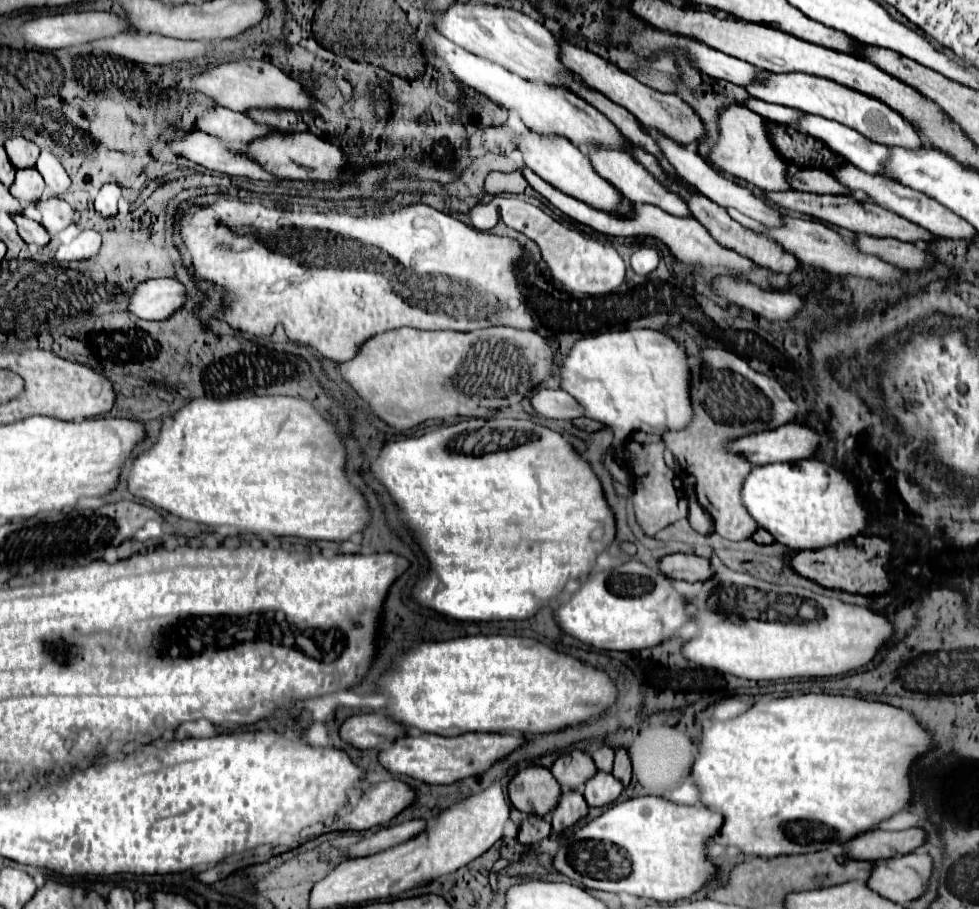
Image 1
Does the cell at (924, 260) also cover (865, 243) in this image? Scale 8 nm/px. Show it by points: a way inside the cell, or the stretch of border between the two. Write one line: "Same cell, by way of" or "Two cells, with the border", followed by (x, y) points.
Same cell, by way of (895, 254)

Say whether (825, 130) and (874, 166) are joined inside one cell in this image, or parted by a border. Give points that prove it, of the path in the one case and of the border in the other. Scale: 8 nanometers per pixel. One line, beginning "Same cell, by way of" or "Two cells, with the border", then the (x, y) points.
Same cell, by way of (851, 148)

